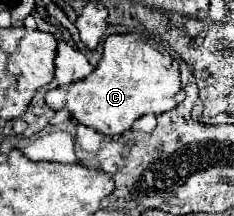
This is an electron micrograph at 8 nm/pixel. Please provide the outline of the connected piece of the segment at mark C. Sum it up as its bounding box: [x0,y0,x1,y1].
[46,34,180,136]

